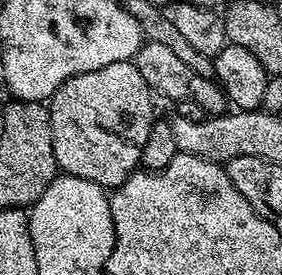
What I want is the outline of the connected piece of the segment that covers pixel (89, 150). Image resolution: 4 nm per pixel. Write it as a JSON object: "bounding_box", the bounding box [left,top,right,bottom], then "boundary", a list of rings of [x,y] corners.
{"bounding_box":[48,61,156,189],"boundary":[[[134,61],[113,63],[92,69],[88,73],[71,75],[68,81],[58,87],[48,103],[52,145],[59,168],[65,174],[84,177],[107,189],[119,187],[129,175],[139,170],[144,141],[148,141],[148,133],[156,118],[153,98],[155,96],[150,84],[144,81],[137,62]]]}

